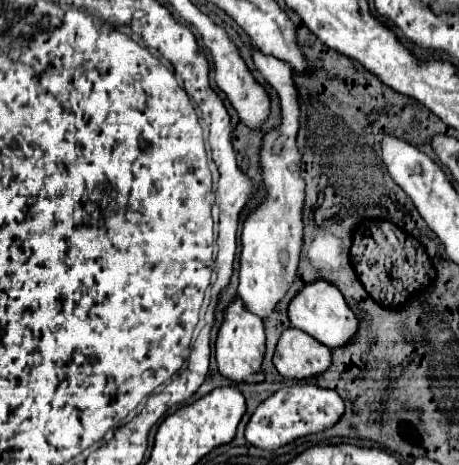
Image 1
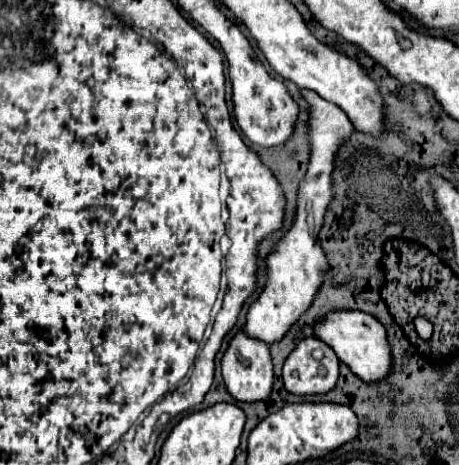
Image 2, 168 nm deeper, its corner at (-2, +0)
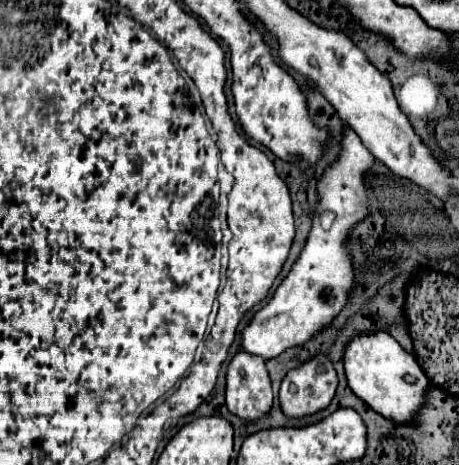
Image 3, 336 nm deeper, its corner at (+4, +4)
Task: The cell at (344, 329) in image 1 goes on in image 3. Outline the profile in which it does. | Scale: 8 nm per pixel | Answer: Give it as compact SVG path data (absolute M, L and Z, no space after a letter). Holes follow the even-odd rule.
M359 334L353 338L345 352L345 372L351 390L369 404L371 410L381 414L395 424L415 424L415 416L419 414L421 402L425 402L425 394L431 386L423 368L417 364L415 356L405 352L389 334ZM407 378L417 378L417 384L409 384Z

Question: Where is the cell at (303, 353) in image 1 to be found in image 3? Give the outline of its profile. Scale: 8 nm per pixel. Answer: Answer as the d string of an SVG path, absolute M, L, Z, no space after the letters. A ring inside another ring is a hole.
M317 356L305 364L301 364L299 368L291 370L285 380L281 382L281 390L279 390L279 404L281 404L281 410L285 416L289 418L303 418L303 416L311 416L319 410L325 410L333 396L335 396L335 390L337 390L337 372L331 364L331 360L327 356Z

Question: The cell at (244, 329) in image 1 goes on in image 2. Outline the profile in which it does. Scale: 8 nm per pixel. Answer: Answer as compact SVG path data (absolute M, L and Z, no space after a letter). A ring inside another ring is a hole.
M239 330L231 338L229 348L221 358L221 372L229 394L237 402L257 402L269 398L273 384L273 364L269 356L269 346L265 342L259 342L257 338L251 338L249 334L245 334L245 330Z

